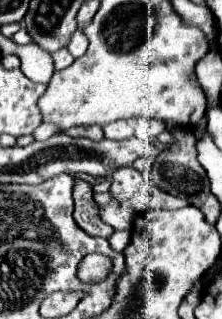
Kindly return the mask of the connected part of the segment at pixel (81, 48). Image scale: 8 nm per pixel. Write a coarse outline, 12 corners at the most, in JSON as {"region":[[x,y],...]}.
{"region":[[81,30],[73,34],[67,50],[73,58],[87,50],[87,38]]}

